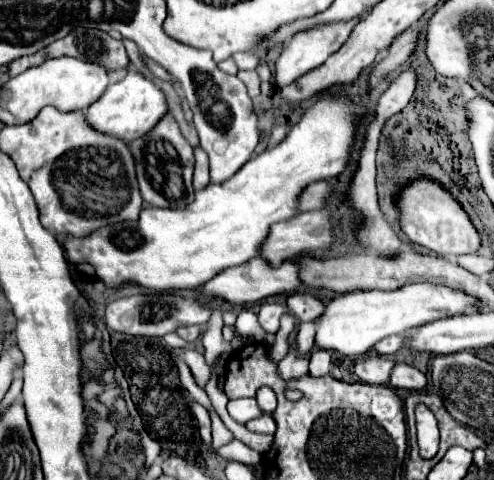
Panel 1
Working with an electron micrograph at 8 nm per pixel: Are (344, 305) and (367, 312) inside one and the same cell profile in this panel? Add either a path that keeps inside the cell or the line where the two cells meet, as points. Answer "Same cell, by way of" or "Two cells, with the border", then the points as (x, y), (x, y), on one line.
Same cell, by way of (356, 306)

